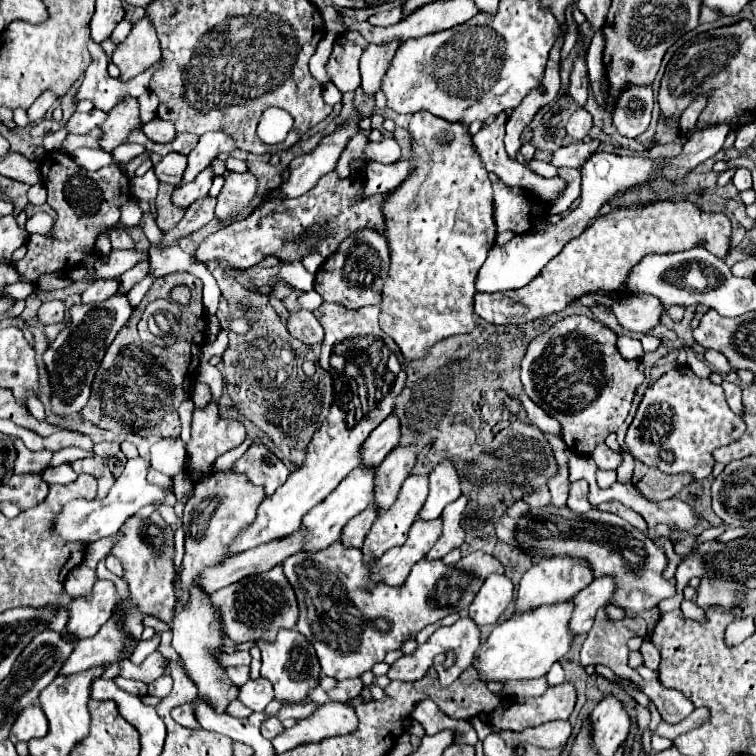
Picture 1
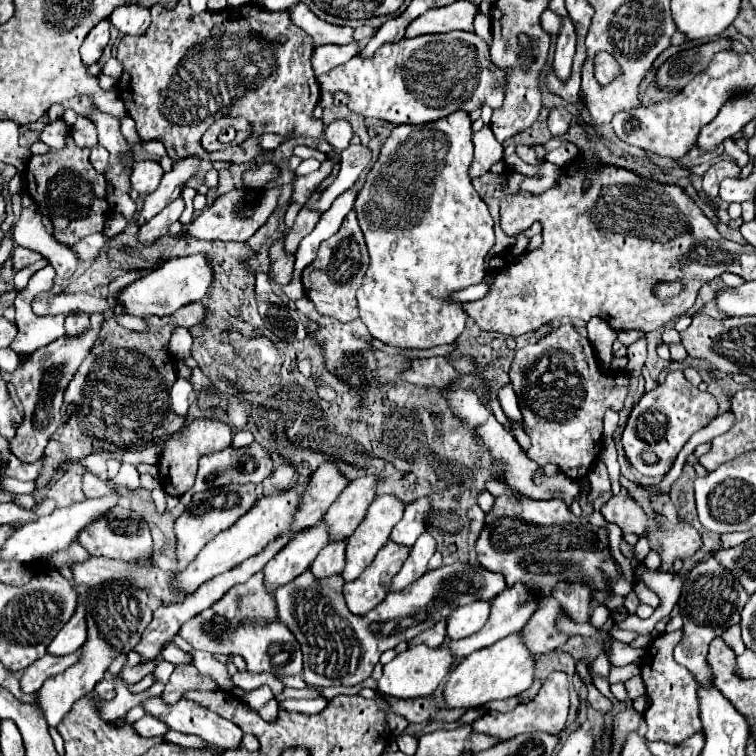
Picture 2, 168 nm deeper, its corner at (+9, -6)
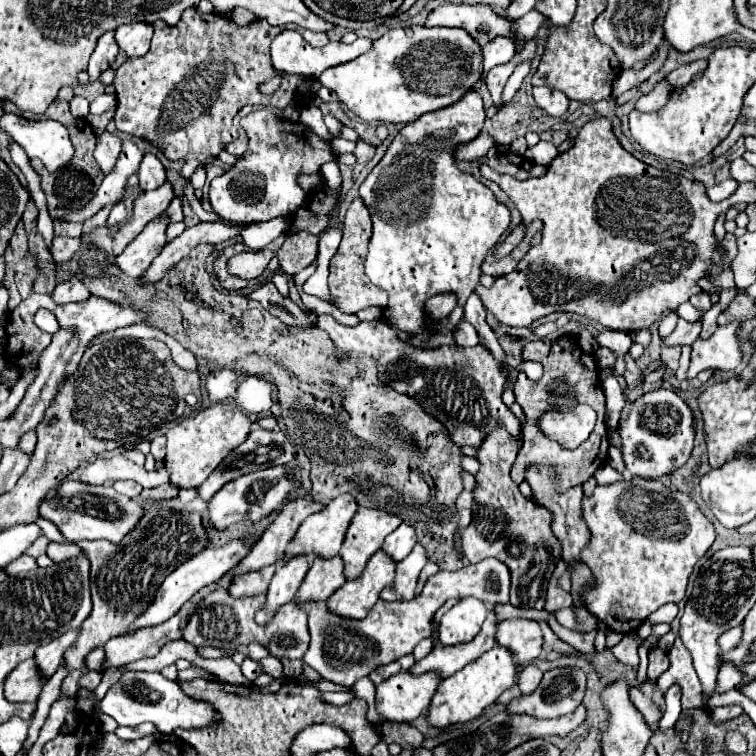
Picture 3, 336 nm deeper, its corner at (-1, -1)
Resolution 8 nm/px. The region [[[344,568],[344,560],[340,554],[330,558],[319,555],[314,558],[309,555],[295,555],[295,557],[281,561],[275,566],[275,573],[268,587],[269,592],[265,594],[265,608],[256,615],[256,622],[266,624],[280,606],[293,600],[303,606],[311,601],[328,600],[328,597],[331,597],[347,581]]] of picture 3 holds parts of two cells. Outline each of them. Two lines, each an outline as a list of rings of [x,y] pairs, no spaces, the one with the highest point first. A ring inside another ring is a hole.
[[[340,554],[330,558],[316,555],[311,560],[304,582],[295,593],[297,603],[305,606],[311,601],[328,600],[347,581],[344,568]]]
[[[295,555],[275,566],[275,573],[265,594],[265,608],[256,615],[256,622],[266,624],[280,606],[293,602],[311,566],[309,555]]]

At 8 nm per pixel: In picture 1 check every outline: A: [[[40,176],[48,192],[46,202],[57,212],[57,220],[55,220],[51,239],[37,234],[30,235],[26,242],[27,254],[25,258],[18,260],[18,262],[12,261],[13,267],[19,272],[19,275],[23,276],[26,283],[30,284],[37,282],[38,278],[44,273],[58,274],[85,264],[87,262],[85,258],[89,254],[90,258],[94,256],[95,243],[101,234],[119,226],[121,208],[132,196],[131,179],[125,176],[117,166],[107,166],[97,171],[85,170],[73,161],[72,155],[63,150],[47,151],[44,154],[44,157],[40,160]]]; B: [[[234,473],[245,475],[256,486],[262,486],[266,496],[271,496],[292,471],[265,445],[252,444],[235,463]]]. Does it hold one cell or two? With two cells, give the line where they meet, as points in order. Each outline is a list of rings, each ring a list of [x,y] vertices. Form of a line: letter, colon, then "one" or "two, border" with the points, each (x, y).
A: one
B: one

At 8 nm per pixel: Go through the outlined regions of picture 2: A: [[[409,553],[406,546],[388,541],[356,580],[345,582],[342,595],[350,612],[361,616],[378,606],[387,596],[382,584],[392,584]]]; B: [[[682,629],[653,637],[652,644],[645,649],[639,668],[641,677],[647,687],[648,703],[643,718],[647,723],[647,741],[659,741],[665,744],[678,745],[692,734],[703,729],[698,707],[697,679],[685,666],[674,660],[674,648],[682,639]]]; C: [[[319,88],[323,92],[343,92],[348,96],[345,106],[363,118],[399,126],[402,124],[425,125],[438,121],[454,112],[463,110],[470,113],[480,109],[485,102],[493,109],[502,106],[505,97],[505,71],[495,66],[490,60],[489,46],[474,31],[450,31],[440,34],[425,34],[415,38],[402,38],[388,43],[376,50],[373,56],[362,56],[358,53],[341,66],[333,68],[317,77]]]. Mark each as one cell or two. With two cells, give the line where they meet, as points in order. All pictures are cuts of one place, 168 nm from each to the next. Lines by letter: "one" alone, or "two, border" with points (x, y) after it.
A: one
B: one
C: one

